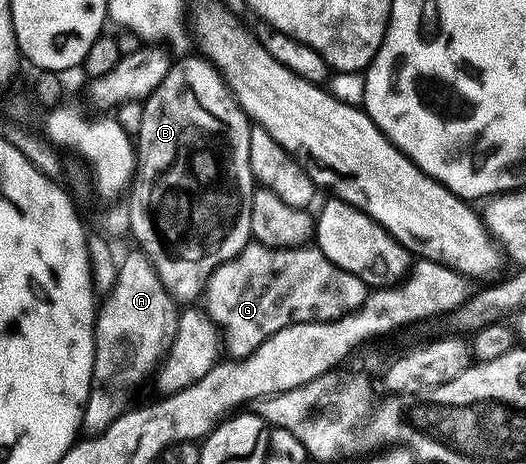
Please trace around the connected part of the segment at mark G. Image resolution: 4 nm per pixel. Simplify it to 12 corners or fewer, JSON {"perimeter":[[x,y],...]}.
{"perimeter":[[248,243],[201,305],[226,356],[361,307],[365,282],[314,244]]}

